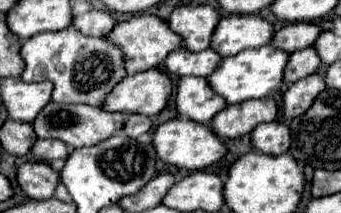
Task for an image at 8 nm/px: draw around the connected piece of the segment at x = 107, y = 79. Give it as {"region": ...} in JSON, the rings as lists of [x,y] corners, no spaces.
{"region":[[[75,27],[39,33],[27,39],[21,47],[21,55],[25,61],[25,71],[21,75],[23,81],[53,81],[53,101],[57,103],[85,103],[91,107],[99,107],[105,101],[105,95],[127,77],[123,51],[115,47],[105,37],[89,37]]]}

